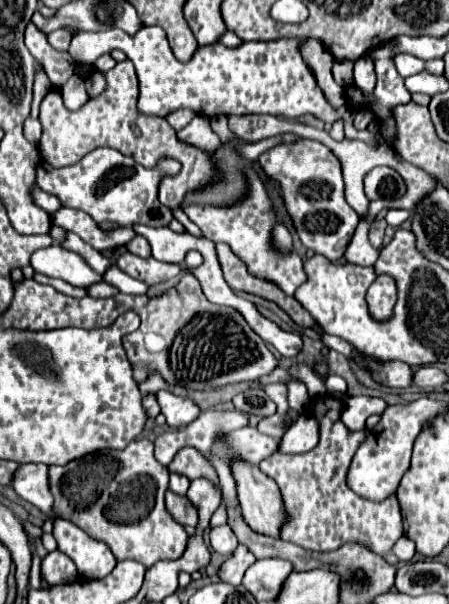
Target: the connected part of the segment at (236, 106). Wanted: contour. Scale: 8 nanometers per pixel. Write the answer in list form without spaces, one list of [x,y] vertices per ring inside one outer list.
[[[144,27],[140,29],[140,33],[136,35],[128,35],[120,29],[110,29],[110,31],[98,31],[98,33],[78,33],[72,43],[68,53],[76,59],[76,63],[84,65],[84,63],[94,63],[100,55],[112,51],[112,49],[120,49],[126,53],[126,57],[134,63],[136,73],[138,73],[138,81],[140,81],[140,99],[138,99],[138,109],[146,115],[160,115],[166,117],[172,111],[178,109],[190,109],[196,115],[204,115],[208,119],[216,117],[216,115],[276,115],[276,117],[286,117],[286,119],[296,119],[302,115],[314,115],[318,119],[322,119],[324,123],[334,123],[334,121],[342,121],[344,123],[344,133],[346,139],[360,139],[366,143],[378,143],[376,135],[370,133],[368,129],[358,131],[352,121],[354,121],[354,111],[348,105],[342,107],[332,107],[328,103],[328,99],[324,97],[322,89],[316,83],[314,71],[306,65],[306,61],[302,59],[300,47],[302,43],[306,43],[306,37],[286,37],[286,39],[278,39],[278,41],[250,41],[250,43],[242,43],[234,49],[224,47],[220,43],[212,43],[212,45],[204,45],[198,47],[196,53],[192,55],[190,61],[182,63],[174,57],[166,33],[160,27]]]

